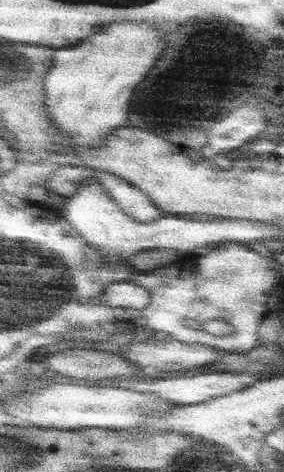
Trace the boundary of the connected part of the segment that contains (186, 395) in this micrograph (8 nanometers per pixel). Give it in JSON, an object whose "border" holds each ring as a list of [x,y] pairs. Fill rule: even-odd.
{"border":[[[204,373],[196,377],[167,377],[140,381],[128,385],[134,391],[154,393],[176,405],[196,405],[216,397],[230,395],[254,385],[258,379],[252,375],[232,375],[232,373]]]}

